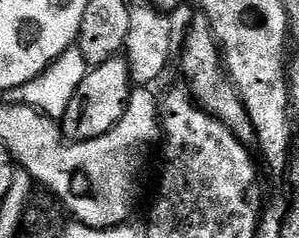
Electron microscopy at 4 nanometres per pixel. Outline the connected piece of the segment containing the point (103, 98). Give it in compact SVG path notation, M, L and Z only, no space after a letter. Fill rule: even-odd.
M119 56L99 66L89 67L60 120L62 137L72 142L87 142L104 136L112 128L116 128L116 124L124 116L131 93L130 65L125 57Z

